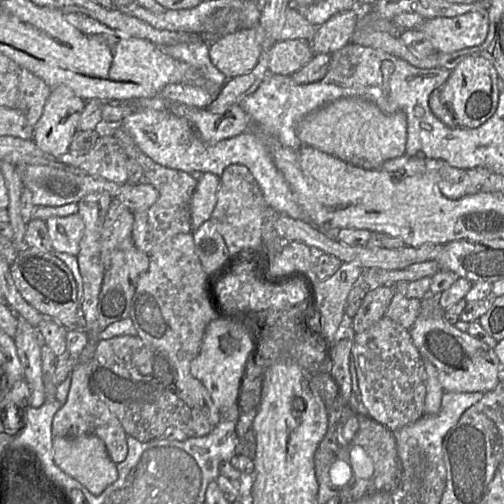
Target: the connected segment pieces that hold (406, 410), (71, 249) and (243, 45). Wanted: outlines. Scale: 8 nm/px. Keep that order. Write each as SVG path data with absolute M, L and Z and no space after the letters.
M384 316L375 325L353 337L351 356L361 399L370 418L395 431L424 415L425 361L413 344L408 329Z
M81 216L50 217L45 222L54 250L76 257L85 228Z
M255 25L209 42L212 64L227 78L250 72L262 52L264 30Z

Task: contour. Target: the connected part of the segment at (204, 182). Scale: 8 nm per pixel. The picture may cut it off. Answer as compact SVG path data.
M204 173L191 198L191 224L193 231L205 221L210 220L217 203L220 177L213 173Z

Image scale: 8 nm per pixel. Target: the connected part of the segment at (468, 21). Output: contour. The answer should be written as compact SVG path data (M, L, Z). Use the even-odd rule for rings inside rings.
M486 10L473 11L452 18L437 17L426 19L417 29L399 29L399 34L404 30L419 30L431 42L436 51L450 54L465 48L471 48L482 44L488 34L489 18Z

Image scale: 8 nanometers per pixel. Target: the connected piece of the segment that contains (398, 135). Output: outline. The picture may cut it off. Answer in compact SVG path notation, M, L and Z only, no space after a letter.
M347 97L303 117L296 126L296 134L302 145L319 149L365 170L378 170L387 160L405 154L407 117L401 111L385 114L366 99Z

